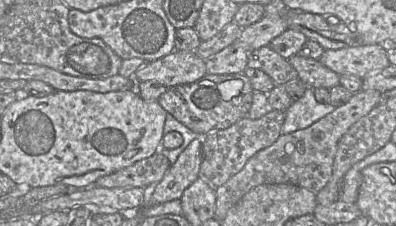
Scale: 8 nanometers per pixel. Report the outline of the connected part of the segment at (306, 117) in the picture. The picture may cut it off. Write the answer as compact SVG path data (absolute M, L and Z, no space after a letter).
M307 87L304 95L293 101L285 112L281 133L289 134L305 129L330 114L334 109L335 107L330 104L317 102L314 96L314 88Z

